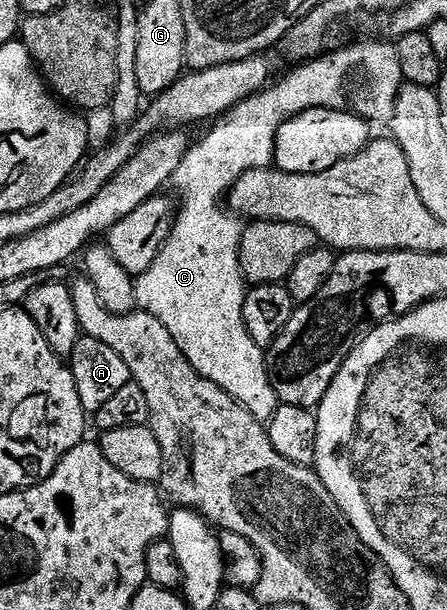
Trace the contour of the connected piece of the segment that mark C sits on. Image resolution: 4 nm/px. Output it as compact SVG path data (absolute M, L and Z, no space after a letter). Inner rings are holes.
M391 41L356 42L345 50L325 53L292 68L281 82L273 81L267 88L242 100L228 113L221 114L211 123L212 131L197 146L196 143L189 145L170 183L171 189L176 189L175 197L178 199L176 222L154 264L150 264L150 268L136 278L137 307L162 320L162 324L166 324L166 332L174 336L178 348L182 348L186 360L190 360L194 369L206 380L218 384L218 388L245 406L262 424L268 423L274 416L278 399L270 384L265 351L253 340L244 323L246 279L240 271L240 241L245 223L226 208L224 201L231 186L247 170L266 170L273 165L274 140L278 136L278 128L282 128L287 118L315 106L344 108L349 105L348 73L352 73L357 82L350 103L352 113L365 120L391 119L396 96L401 86L405 85L402 64Z

